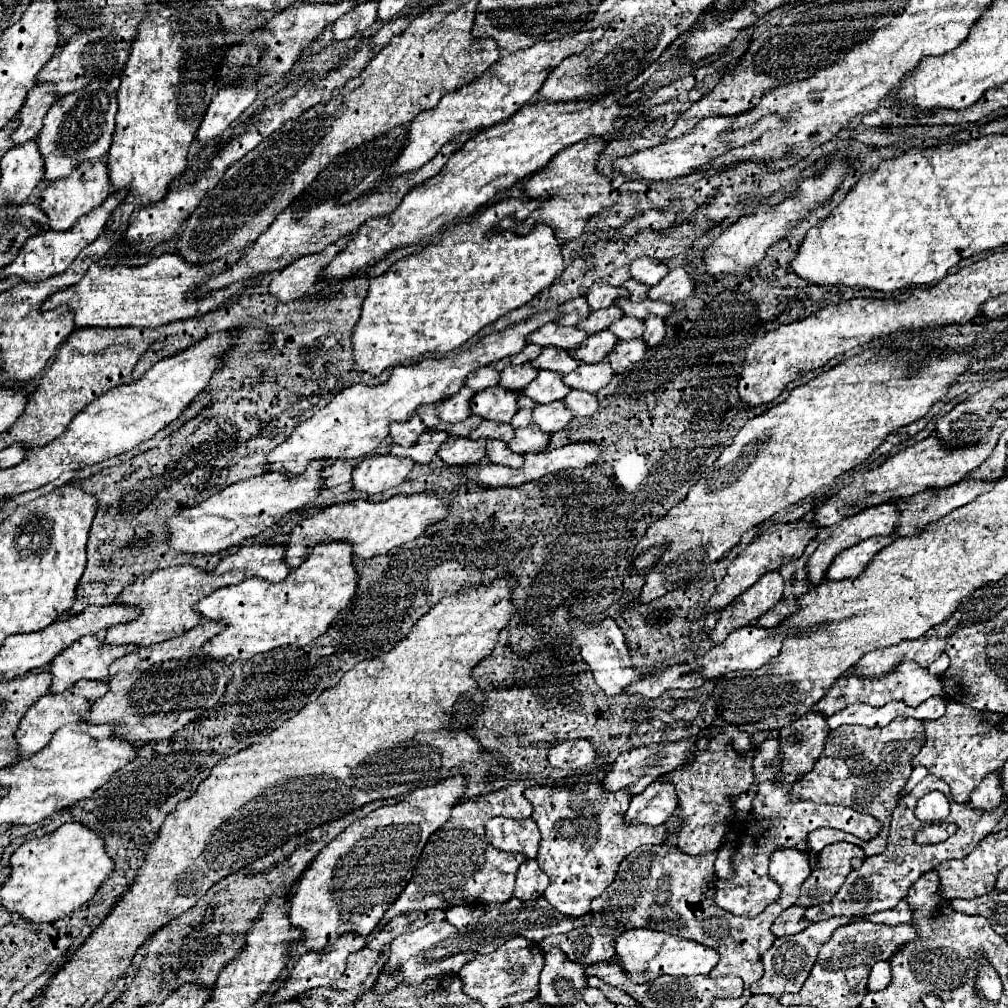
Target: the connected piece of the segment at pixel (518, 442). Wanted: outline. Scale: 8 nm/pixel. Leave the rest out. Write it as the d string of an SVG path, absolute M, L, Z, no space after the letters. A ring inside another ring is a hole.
M531 423L527 427L515 429L515 435L507 445L511 447L511 451L525 455L525 453L543 451L547 447L547 443L549 443L549 435L543 433L535 423Z

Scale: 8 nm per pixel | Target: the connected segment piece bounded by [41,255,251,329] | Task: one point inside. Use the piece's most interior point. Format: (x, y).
(166, 289)

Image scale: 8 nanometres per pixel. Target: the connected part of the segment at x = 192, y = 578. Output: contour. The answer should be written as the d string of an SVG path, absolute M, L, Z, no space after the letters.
M179 565L179 567L167 567L167 569L159 569L153 573L145 573L141 577L137 577L135 583L127 585L127 589L123 589L123 593L119 593L119 597L115 599L117 605L131 605L141 609L141 615L135 621L129 623L121 623L115 625L111 629L107 629L107 635L103 641L107 641L109 645L139 645L139 647L149 647L161 641L167 641L171 637L183 635L185 631L189 631L191 627L201 623L201 615L197 611L193 611L193 605L211 595L213 591L227 587L227 585L235 585L241 583L245 579L245 573L225 573L223 577L213 575L213 573L201 573L191 565Z

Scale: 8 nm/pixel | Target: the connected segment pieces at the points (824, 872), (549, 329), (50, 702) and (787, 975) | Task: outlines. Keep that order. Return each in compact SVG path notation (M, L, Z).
M833 843L819 853L819 867L807 877L801 887L801 897L797 905L819 905L831 901L831 897L845 883L847 873L851 871L851 857L865 857L863 849L851 843Z
M547 323L535 333L531 333L529 343L541 345L541 347L559 347L559 349L575 349L581 345L581 341L587 337L577 327L561 327L555 323Z
M77 681L71 689L67 689L61 695L43 695L39 697L23 715L17 731L15 731L15 743L19 749L19 757L31 757L33 753L41 751L49 739L51 733L55 733L59 727L83 721L83 715L89 711L89 707L95 703L95 699L103 697L107 693L107 683L105 681Z
M831 917L827 921L819 921L819 923L811 923L805 931L797 933L797 935L791 935L791 937L779 937L775 939L775 943L771 945L771 949L763 955L763 965L765 965L765 973L763 977L753 983L749 987L749 991L753 995L757 993L765 993L765 995L771 995L771 997L781 997L783 993L797 993L801 987L803 987L803 981L809 977L811 973L811 967L815 963L815 957L821 949L821 945L831 937L831 933L853 921L855 917Z

